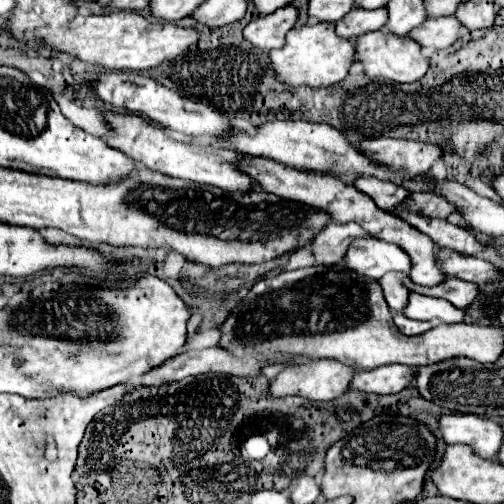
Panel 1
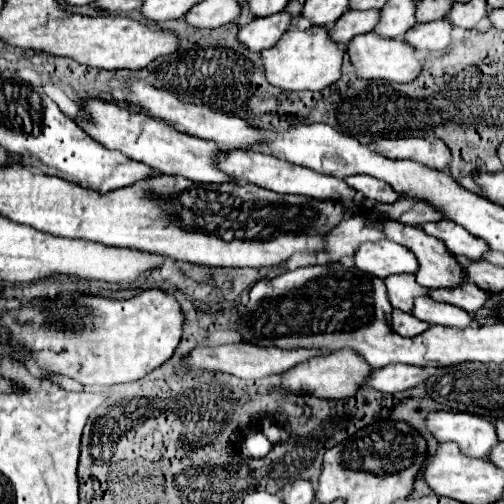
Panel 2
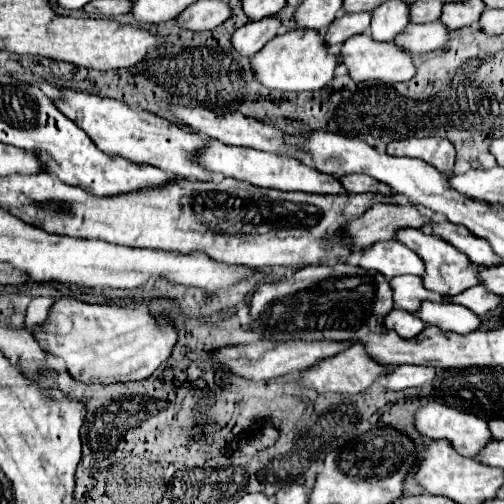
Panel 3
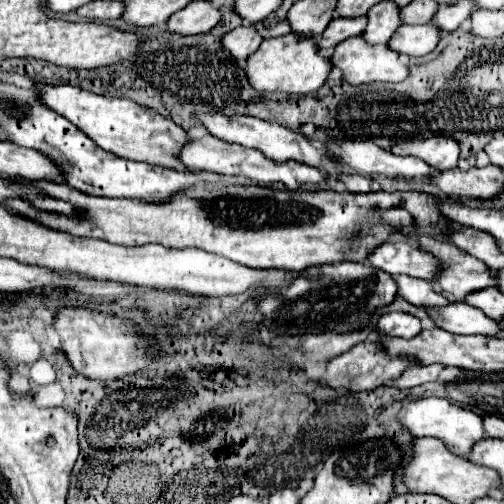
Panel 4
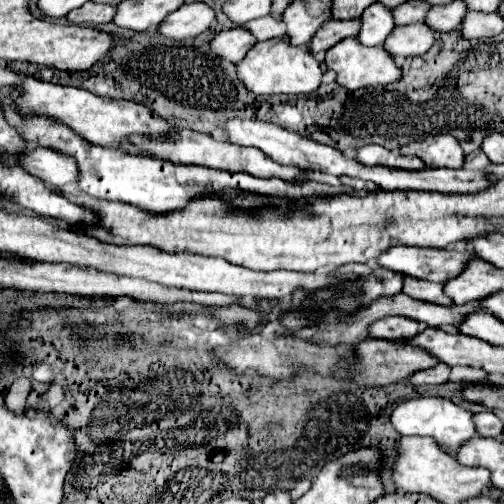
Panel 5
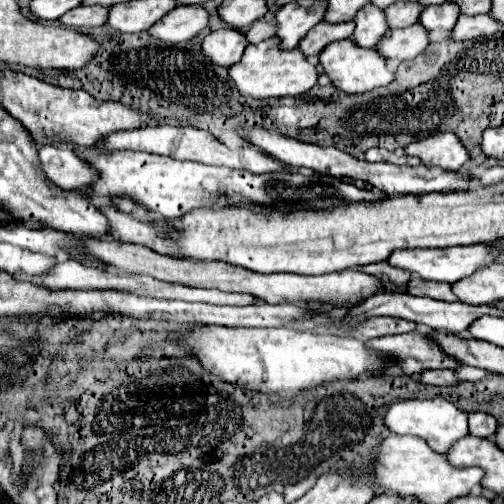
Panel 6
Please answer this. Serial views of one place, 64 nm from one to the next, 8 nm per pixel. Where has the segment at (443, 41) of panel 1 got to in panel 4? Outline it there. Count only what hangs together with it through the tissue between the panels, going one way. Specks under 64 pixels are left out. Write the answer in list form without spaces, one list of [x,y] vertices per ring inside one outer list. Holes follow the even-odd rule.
[[[422,24],[422,26],[400,26],[396,30],[396,36],[388,42],[392,50],[406,54],[406,56],[426,56],[432,52],[440,42],[440,28],[434,24]]]

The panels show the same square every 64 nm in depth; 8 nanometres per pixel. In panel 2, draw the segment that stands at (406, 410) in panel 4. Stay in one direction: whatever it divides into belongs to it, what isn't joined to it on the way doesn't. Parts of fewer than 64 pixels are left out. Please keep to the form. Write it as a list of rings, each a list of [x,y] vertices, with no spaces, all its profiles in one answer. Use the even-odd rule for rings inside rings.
[[[430,412],[428,430],[440,442],[456,442],[472,458],[488,458],[490,450],[500,442],[492,422],[468,412]]]

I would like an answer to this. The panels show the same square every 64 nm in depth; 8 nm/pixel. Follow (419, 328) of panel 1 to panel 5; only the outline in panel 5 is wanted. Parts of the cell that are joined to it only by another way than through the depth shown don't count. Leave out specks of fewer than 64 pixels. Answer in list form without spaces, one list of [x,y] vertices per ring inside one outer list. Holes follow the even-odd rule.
[[[386,316],[372,324],[370,336],[384,340],[408,340],[418,334],[418,322],[406,316]]]

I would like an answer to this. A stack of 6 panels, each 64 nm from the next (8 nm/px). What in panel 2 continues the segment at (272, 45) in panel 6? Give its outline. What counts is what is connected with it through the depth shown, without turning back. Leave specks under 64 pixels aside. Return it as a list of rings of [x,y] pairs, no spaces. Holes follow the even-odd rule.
[[[310,26],[306,30],[288,30],[274,48],[262,52],[268,80],[282,90],[324,90],[342,78],[346,48],[330,38],[326,26]]]

